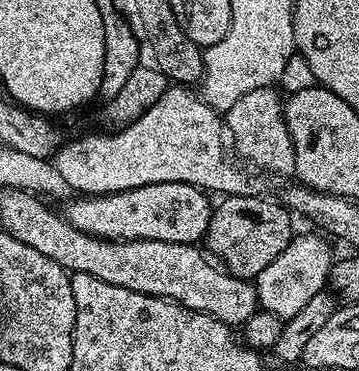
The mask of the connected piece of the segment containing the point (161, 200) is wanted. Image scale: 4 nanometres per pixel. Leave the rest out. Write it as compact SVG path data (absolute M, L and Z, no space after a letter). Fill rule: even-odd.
M159 182L111 192L108 196L86 195L73 199L64 205L65 219L71 222L71 226L105 240L158 240L197 244L205 235L214 209L214 205L209 204L210 197L202 189L184 182Z

